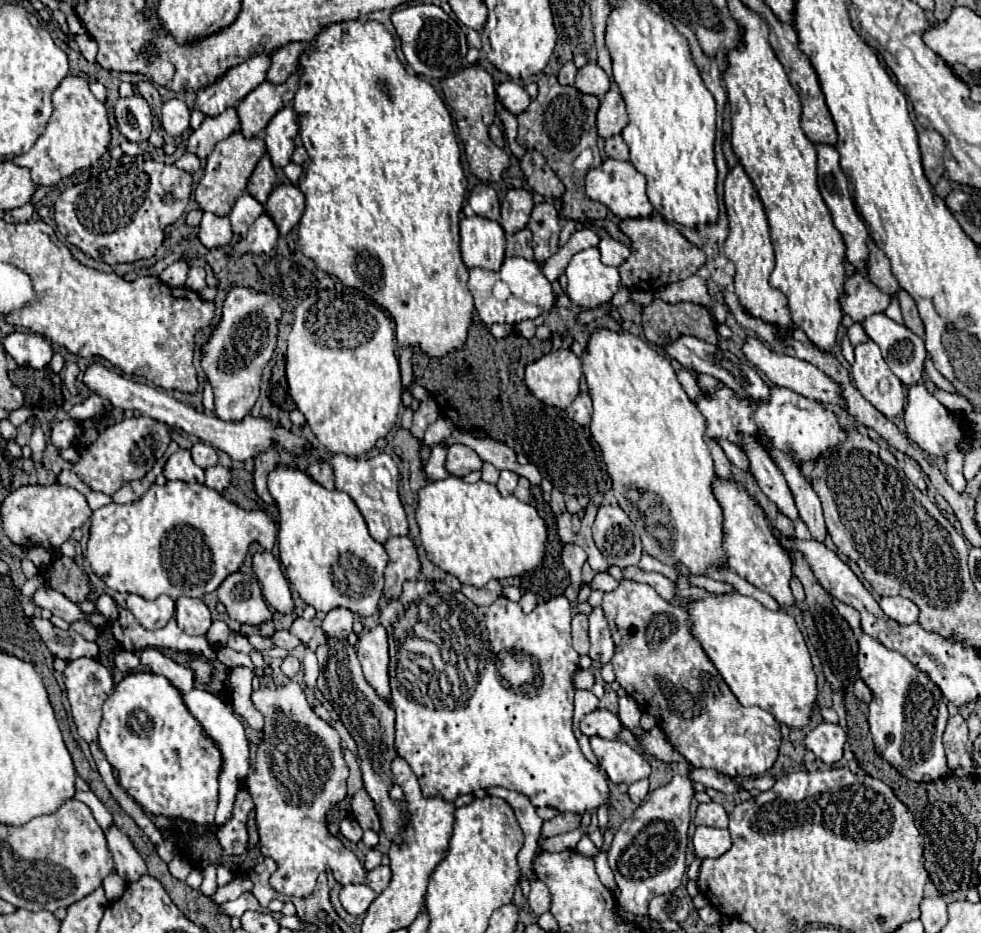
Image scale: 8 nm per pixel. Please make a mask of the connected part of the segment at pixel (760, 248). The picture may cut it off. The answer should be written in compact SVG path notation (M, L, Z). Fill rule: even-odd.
M740 164L728 172L728 178L724 182L724 204L730 224L730 232L724 242L724 254L736 266L734 294L738 296L738 302L752 318L774 324L776 328L796 328L794 322L790 320L786 296L778 288L770 286L770 274L774 270L774 250L770 244L768 220L762 202L758 198L758 192Z

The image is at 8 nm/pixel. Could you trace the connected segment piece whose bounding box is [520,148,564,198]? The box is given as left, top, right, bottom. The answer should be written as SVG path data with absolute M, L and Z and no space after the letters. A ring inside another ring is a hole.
M526 150L520 158L520 168L526 176L528 186L544 198L560 198L564 194L564 184L556 178L556 174L546 164L544 156L534 150Z

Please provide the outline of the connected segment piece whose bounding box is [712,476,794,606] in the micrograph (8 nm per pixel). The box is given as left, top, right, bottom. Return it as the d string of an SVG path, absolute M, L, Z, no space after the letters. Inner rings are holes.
M714 476L712 492L718 504L722 506L724 514L724 552L726 564L746 582L752 586L768 592L780 606L792 606L794 598L790 592L790 578L792 578L792 560L788 552L782 548L780 540L774 534L762 506L756 502L754 496L734 478L720 478Z

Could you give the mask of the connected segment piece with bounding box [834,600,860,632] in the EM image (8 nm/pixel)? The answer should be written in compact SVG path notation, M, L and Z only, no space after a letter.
M834 600L834 606L838 608L840 616L850 624L850 628L852 628L854 632L860 632L860 616L858 616L858 610L854 610L854 608L850 608L848 604L842 604L842 602L838 602L838 600Z

